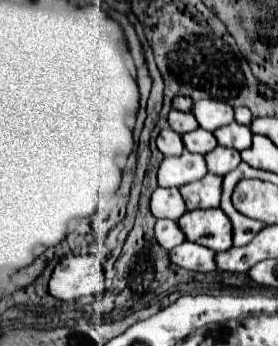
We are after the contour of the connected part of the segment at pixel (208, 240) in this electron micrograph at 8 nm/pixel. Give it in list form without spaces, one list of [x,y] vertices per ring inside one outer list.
[[[221,208],[209,210],[191,210],[179,218],[189,242],[207,246],[215,252],[225,252],[233,246],[233,228],[231,220]]]

